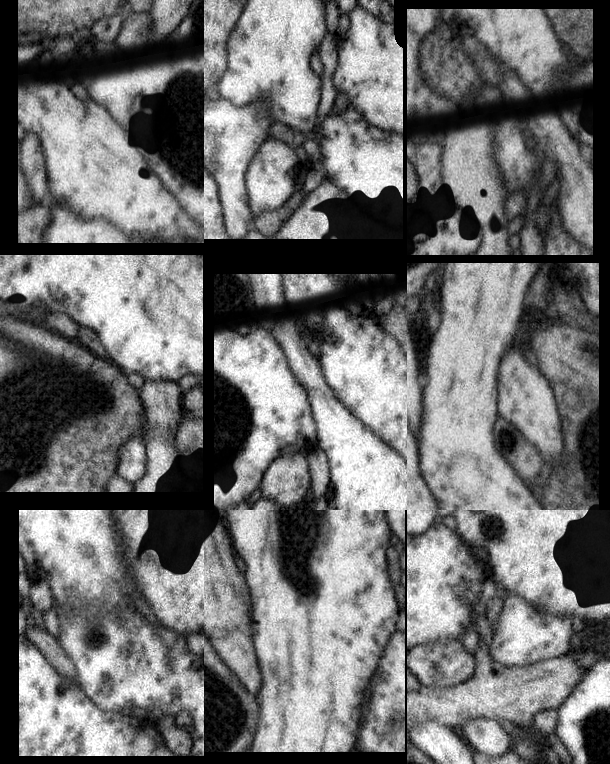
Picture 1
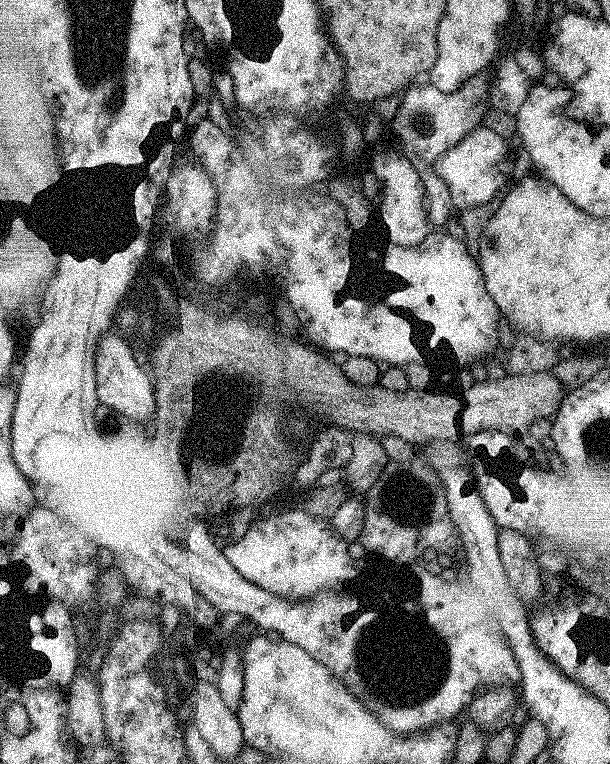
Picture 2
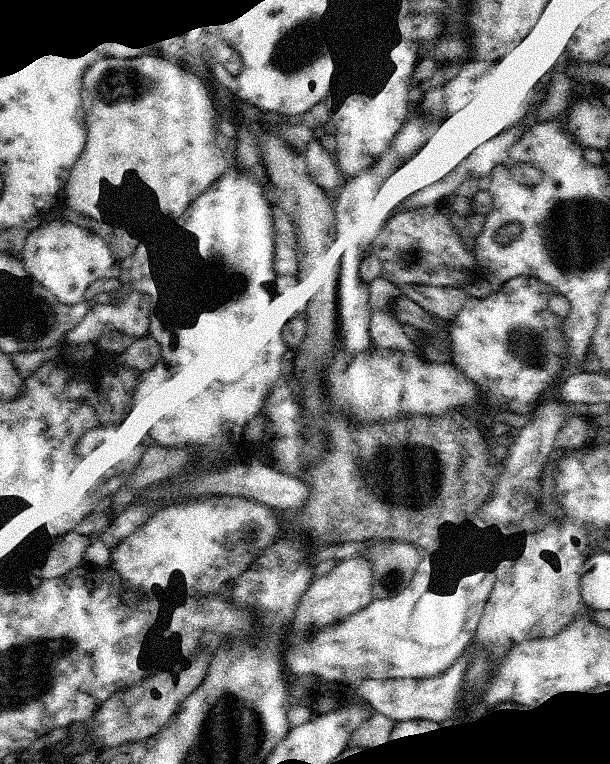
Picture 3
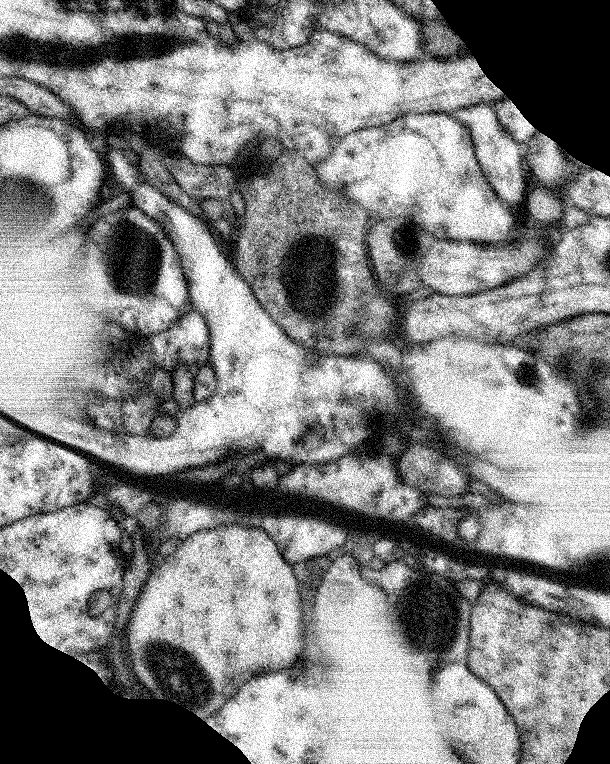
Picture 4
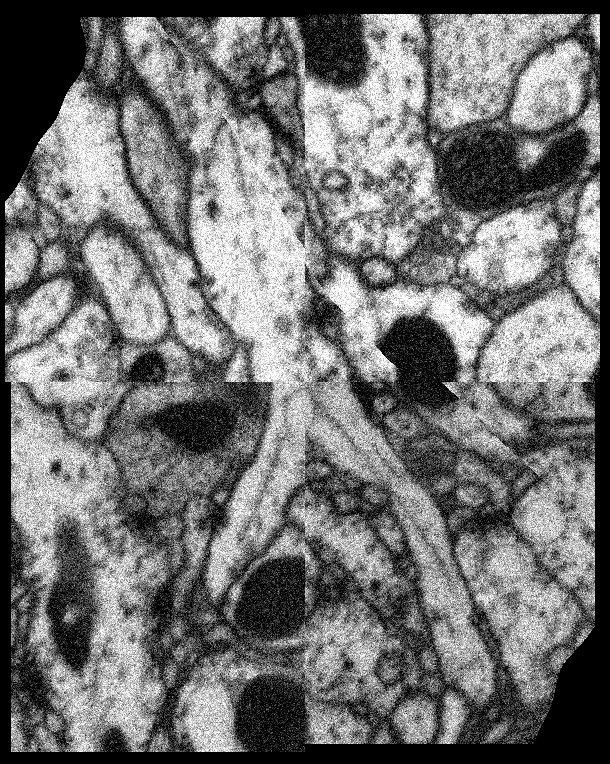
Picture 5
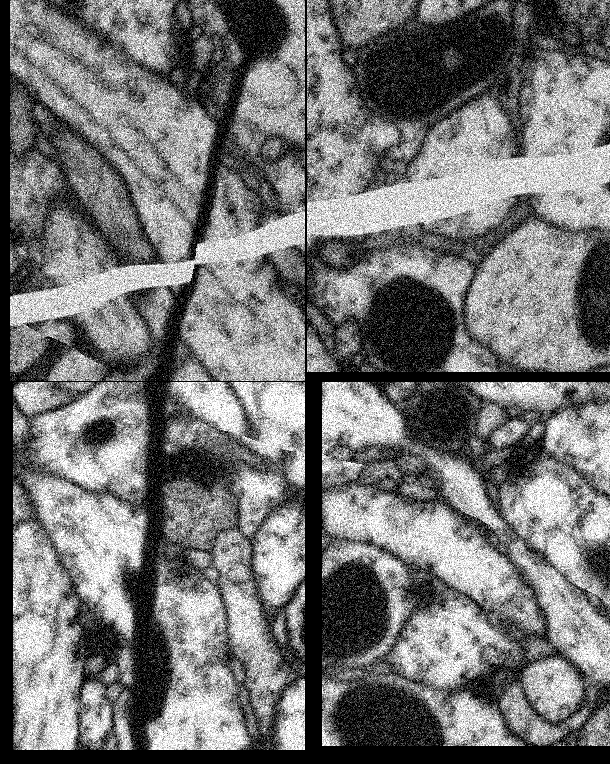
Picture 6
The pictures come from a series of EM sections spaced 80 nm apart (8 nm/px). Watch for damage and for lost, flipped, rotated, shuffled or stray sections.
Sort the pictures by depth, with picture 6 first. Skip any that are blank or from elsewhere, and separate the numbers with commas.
6, 5, 4, 3, 2, 1

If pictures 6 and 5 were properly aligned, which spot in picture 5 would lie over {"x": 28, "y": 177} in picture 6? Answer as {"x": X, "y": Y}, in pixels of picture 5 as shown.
{"x": 95, "y": 151}

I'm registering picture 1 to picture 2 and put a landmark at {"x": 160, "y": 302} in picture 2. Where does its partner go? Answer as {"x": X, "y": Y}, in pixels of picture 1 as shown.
{"x": 558, "y": 302}

